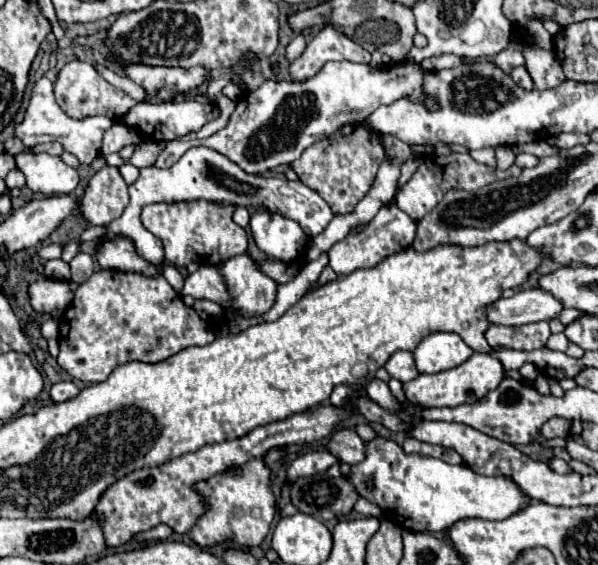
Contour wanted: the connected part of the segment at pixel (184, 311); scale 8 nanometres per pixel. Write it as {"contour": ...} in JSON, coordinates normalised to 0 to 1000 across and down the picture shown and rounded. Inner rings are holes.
{"contour":[[[164,480],[137,501],[100,568],[97,646],[124,671],[167,678],[181,671],[201,642],[234,635],[241,642],[274,639],[321,611],[348,611],[361,596],[348,572],[321,543],[301,533],[301,522],[278,494],[247,494],[227,483]]]}

